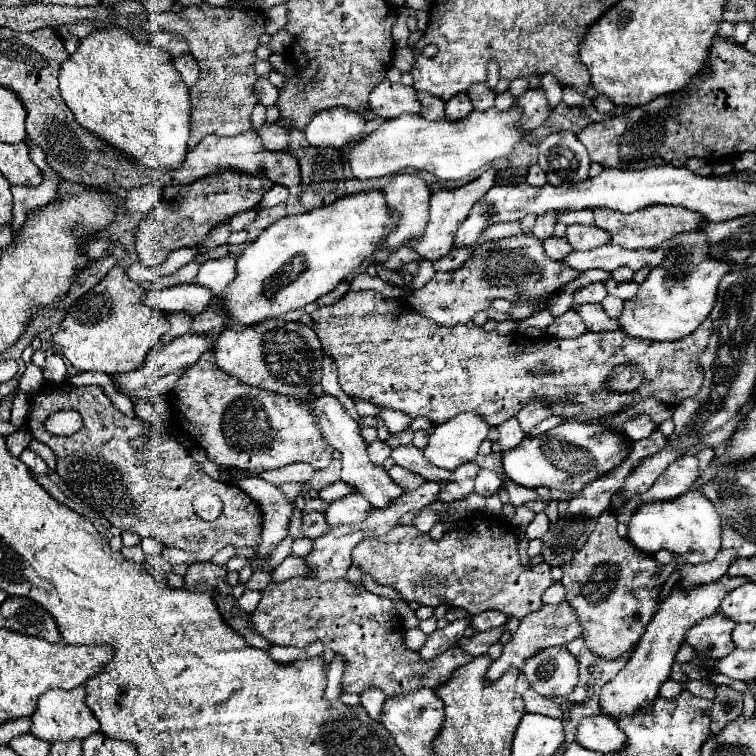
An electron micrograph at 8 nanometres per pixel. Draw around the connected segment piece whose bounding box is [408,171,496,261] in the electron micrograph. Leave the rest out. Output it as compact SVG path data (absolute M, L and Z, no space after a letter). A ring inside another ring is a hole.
M484 171L478 179L474 179L472 183L466 183L458 189L440 189L440 191L434 191L432 197L430 197L430 221L426 225L426 231L420 239L412 239L408 245L420 255L420 257L426 257L430 261L436 261L440 257L444 257L450 249L452 249L452 243L454 243L454 233L458 231L460 223L468 217L470 209L474 207L476 201L480 201L488 187L492 187L496 181L496 171Z

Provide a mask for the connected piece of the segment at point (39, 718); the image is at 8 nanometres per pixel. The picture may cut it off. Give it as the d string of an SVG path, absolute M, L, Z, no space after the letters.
M80 685L76 689L52 689L44 697L40 697L40 703L32 715L32 729L30 733L52 743L52 741L68 741L68 739L86 739L98 731L98 721L94 719L94 713L86 705L86 685Z

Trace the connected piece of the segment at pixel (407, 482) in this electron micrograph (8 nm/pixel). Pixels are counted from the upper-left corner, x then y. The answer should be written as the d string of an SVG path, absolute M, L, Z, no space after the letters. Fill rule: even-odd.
M392 467L392 469L388 469L388 475L392 477L392 481L394 481L404 493L418 489L418 487L426 481L422 475L416 475L414 471L408 471L408 469L402 469L402 467Z

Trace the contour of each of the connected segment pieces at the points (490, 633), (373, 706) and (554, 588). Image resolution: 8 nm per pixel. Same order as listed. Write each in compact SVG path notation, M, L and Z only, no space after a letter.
M496 627L496 629L488 629L482 633L474 633L472 637L462 637L456 641L456 647L460 651L466 651L470 655L484 655L488 651L488 647L492 643L496 643L500 639L500 635L504 633L504 627Z
M376 687L364 689L364 691L360 693L360 703L362 703L362 707L364 707L364 709L368 711L368 715L374 717L376 721L378 721L378 717L380 717L380 711L382 711L382 703L384 703L384 699L386 699L386 695L382 695Z
M552 583L546 591L544 591L544 595L542 595L542 601L544 604L552 604L560 603L560 601L564 601L566 596L566 591L562 583Z

